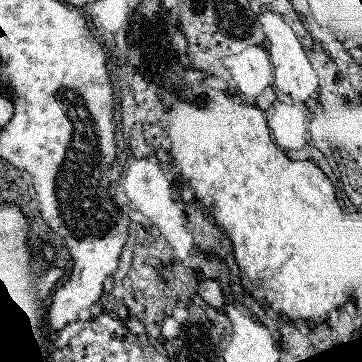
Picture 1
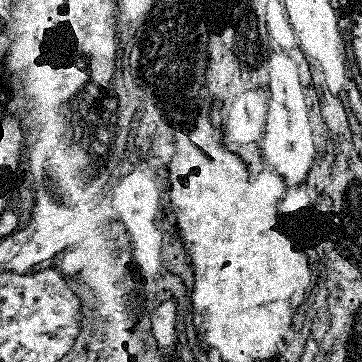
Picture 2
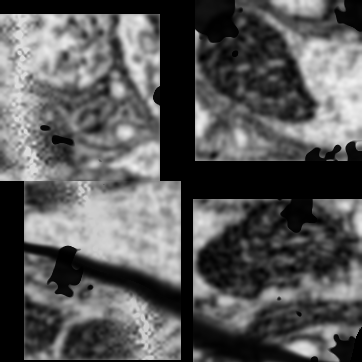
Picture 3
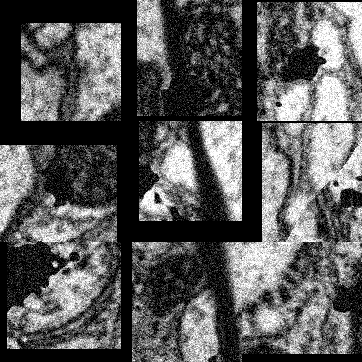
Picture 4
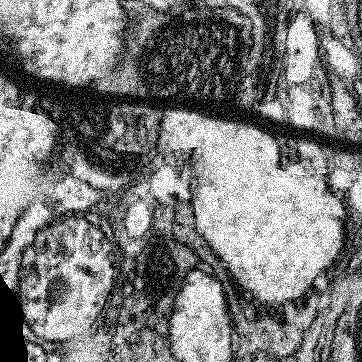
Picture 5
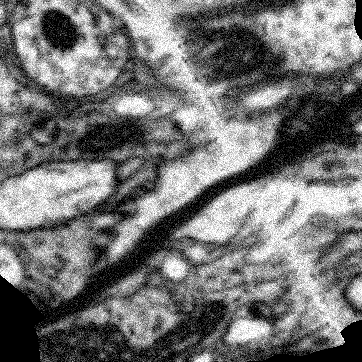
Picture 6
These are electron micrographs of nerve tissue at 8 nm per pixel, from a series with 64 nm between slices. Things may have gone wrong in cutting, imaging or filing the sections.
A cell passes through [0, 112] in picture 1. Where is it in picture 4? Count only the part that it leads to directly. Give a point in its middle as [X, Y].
[57, 30]

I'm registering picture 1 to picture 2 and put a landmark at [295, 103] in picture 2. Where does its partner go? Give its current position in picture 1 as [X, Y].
[289, 41]

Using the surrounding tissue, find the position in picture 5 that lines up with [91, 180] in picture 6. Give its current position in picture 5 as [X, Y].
[202, 284]

